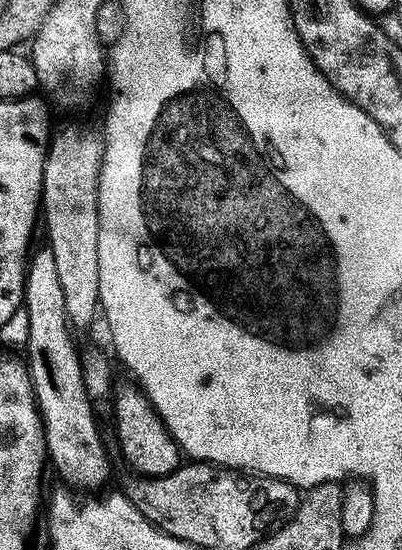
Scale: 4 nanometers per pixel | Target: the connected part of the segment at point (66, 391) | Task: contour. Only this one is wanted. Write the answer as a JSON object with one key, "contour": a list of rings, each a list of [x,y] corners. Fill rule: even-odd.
{"contour":[[[49,246],[35,250],[29,256],[26,264],[26,297],[24,309],[28,313],[28,337],[24,344],[25,362],[28,364],[30,383],[34,387],[34,402],[42,415],[42,432],[46,438],[46,454],[52,467],[58,470],[58,475],[71,488],[83,487],[83,492],[94,493],[106,479],[106,470],[110,467],[110,459],[102,445],[102,435],[98,432],[98,423],[94,406],[90,403],[88,393],[84,389],[82,376],[82,360],[74,339],[70,336],[72,324],[66,318],[64,309],[64,288],[60,286],[60,277],[56,274],[56,261],[52,258]]]}

